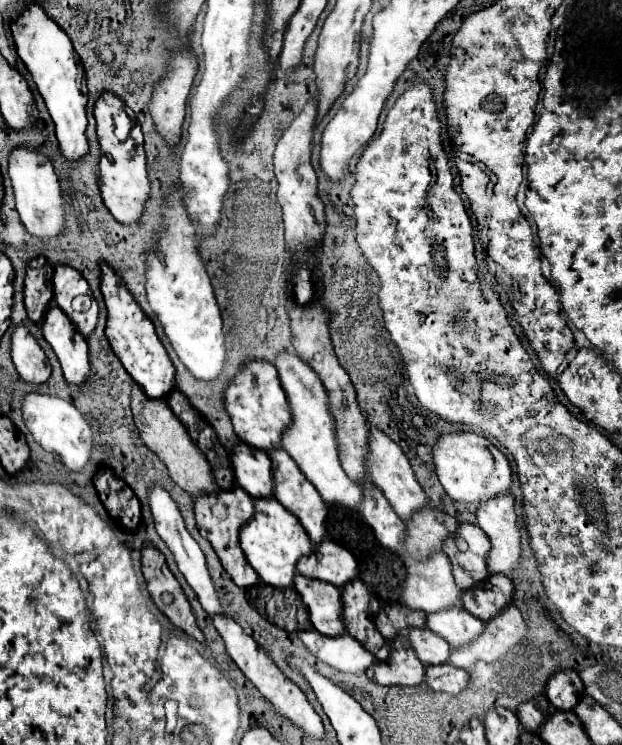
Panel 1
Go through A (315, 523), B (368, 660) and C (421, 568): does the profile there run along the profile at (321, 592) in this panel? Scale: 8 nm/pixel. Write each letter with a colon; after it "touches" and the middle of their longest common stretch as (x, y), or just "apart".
A: apart
B: touches (328, 636)
C: apart

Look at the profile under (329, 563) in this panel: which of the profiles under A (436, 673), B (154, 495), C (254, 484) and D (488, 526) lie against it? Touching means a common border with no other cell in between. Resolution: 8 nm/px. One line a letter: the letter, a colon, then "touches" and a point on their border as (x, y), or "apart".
A: apart
B: apart
C: apart
D: apart

